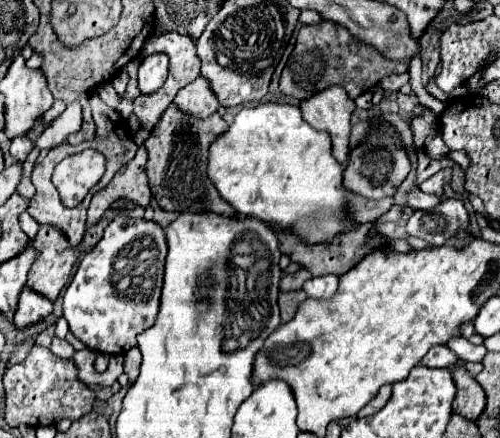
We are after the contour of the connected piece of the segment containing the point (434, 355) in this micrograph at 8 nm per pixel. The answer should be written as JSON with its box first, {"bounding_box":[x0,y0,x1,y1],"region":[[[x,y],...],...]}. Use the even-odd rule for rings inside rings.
{"bounding_box":[421,347,457,369],"region":[[[435,347],[435,349],[429,349],[429,353],[421,361],[421,365],[435,369],[435,367],[451,367],[451,365],[455,365],[455,361],[457,361],[457,357],[447,347]]]}

